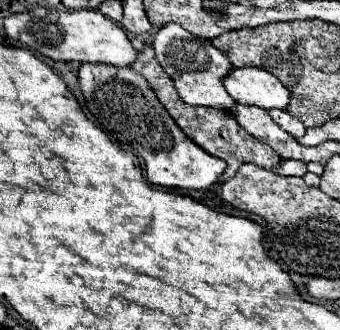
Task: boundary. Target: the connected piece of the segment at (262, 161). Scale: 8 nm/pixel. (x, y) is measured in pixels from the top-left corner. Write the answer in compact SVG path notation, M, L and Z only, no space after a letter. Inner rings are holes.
M146 46L144 52L138 54L138 58L136 58L136 62L132 64L132 68L134 68L136 72L140 72L140 74L148 80L150 88L156 92L158 100L162 102L162 106L168 110L168 114L174 118L174 122L182 128L182 132L184 132L194 144L198 144L198 146L200 146L202 150L206 150L208 154L212 154L212 156L222 158L222 160L228 162L230 178L236 176L236 172L238 172L238 168L240 168L242 164L256 164L256 166L260 166L260 168L264 168L264 170L274 170L274 168L280 164L280 156L278 156L272 148L268 148L264 142L256 140L256 138L250 136L244 128L240 128L238 122L236 122L236 118L234 118L230 112L220 110L220 108L188 106L186 102L182 102L182 98L178 96L178 92L176 92L176 88L174 88L172 78L170 78L170 76L162 70L162 66L158 64L152 46Z

